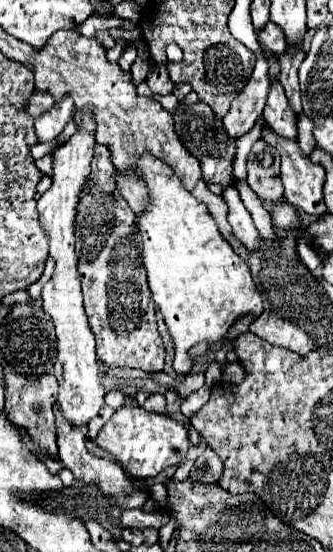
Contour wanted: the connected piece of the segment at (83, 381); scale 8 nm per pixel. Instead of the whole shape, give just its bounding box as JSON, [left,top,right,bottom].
[38,107,106,425]

